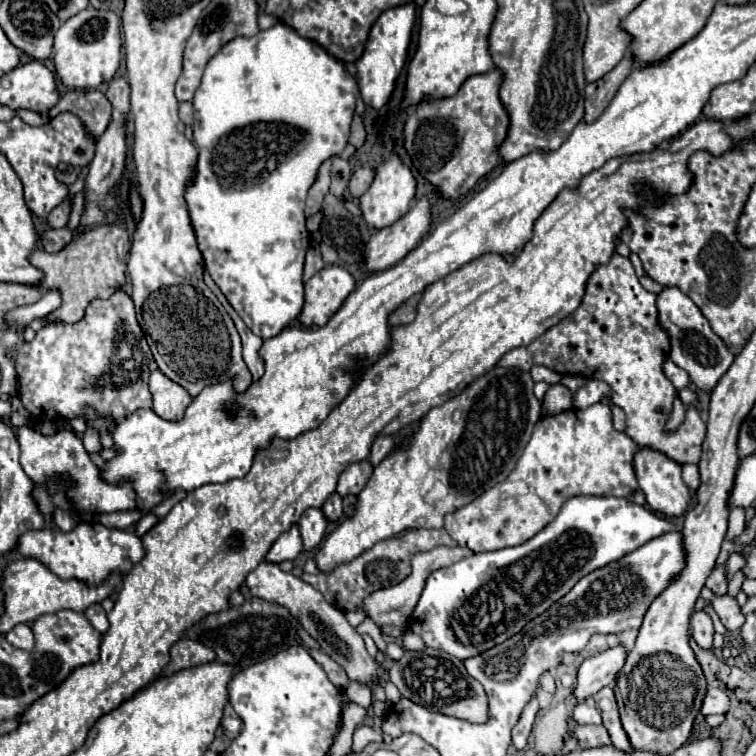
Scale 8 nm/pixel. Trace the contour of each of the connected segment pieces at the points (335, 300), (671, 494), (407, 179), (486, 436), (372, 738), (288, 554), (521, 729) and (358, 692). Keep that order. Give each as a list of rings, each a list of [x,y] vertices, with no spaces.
[[[324,266],[304,284],[306,298],[300,312],[302,326],[324,326],[354,288],[354,276],[348,272],[346,266]]]
[[[640,448],[636,458],[634,458],[634,468],[636,468],[636,478],[640,488],[646,494],[646,500],[650,504],[650,508],[654,512],[660,512],[668,518],[682,518],[694,504],[692,494],[688,490],[688,486],[682,482],[682,466],[672,462],[668,456],[664,456],[662,452],[656,450],[648,450],[648,448]]]
[[[390,154],[384,162],[380,162],[374,170],[374,182],[372,186],[368,188],[368,192],[360,198],[360,210],[364,214],[364,220],[368,222],[370,228],[386,228],[386,226],[392,226],[396,220],[400,220],[408,208],[410,208],[410,202],[416,194],[416,178],[412,174],[412,170],[400,160],[398,154]]]
[[[494,368],[486,376],[476,378],[462,394],[444,402],[442,406],[432,408],[422,420],[418,430],[412,432],[412,444],[406,450],[392,452],[386,460],[382,460],[366,484],[366,488],[358,494],[356,510],[352,516],[340,520],[336,528],[324,538],[320,548],[316,550],[316,566],[320,572],[328,574],[336,566],[346,564],[358,558],[364,550],[370,550],[376,542],[390,540],[394,534],[400,534],[408,528],[442,528],[444,516],[454,512],[474,498],[478,498],[484,490],[508,478],[514,470],[516,460],[526,448],[534,424],[540,420],[540,402],[532,392],[532,378],[528,372],[516,368]]]
[[[360,726],[360,728],[356,728],[352,750],[354,750],[354,752],[360,752],[368,742],[382,742],[382,734],[376,732],[376,730],[370,728],[370,726]]]
[[[292,524],[292,528],[288,532],[284,532],[268,550],[266,560],[280,564],[284,560],[294,560],[298,554],[302,552],[302,538],[300,538],[300,530],[298,524]]]
[[[532,698],[532,700],[528,702],[528,706],[524,708],[522,716],[520,716],[520,722],[518,722],[518,724],[514,726],[514,730],[512,730],[512,746],[514,746],[514,750],[524,750],[524,748],[526,748],[536,712],[538,712],[538,700]]]
[[[350,682],[345,690],[351,702],[357,703],[364,708],[368,708],[373,702],[372,688],[367,685],[361,685],[357,682]]]

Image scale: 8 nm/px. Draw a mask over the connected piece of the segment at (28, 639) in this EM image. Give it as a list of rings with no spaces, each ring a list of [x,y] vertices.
[[[18,624],[14,626],[8,634],[6,634],[6,640],[16,646],[16,648],[22,648],[22,650],[32,650],[34,646],[34,636],[32,636],[32,630],[28,624]]]

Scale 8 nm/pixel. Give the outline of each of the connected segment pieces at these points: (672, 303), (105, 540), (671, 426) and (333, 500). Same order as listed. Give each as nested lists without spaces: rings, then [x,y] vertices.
[[[664,288],[658,294],[656,308],[658,308],[658,322],[662,330],[670,336],[670,360],[682,370],[686,370],[690,380],[698,388],[710,392],[734,362],[734,354],[730,354],[728,348],[722,344],[722,340],[712,332],[708,320],[702,316],[698,306],[678,288]]]
[[[100,522],[78,524],[68,534],[60,530],[26,532],[18,542],[18,550],[28,558],[42,560],[54,574],[64,580],[76,578],[88,584],[100,584],[112,572],[126,574],[136,562],[140,562],[140,558],[144,558],[144,548],[136,534],[130,534],[128,530],[110,530],[100,526]]]
[[[676,396],[676,400],[674,400],[674,408],[672,408],[672,412],[670,412],[668,420],[666,420],[666,428],[664,428],[664,432],[674,432],[674,430],[684,422],[684,418],[686,418],[686,406],[684,406],[682,400]]]
[[[338,492],[330,494],[328,500],[324,502],[322,510],[324,510],[324,514],[326,514],[328,520],[332,520],[332,522],[340,520],[340,516],[342,516],[342,496]]]

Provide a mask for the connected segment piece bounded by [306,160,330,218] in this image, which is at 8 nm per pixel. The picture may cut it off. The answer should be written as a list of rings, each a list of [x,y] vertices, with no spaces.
[[[326,160],[318,172],[318,180],[314,182],[314,186],[308,192],[306,198],[306,216],[314,216],[316,212],[320,212],[320,206],[324,202],[324,196],[328,194],[330,188],[330,160]]]

